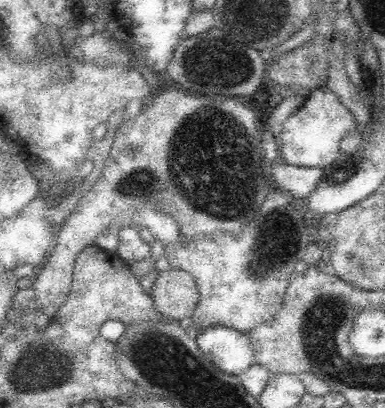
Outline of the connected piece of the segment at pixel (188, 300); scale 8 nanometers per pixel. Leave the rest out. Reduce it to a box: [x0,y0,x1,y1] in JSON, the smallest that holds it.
[149,266,200,323]

